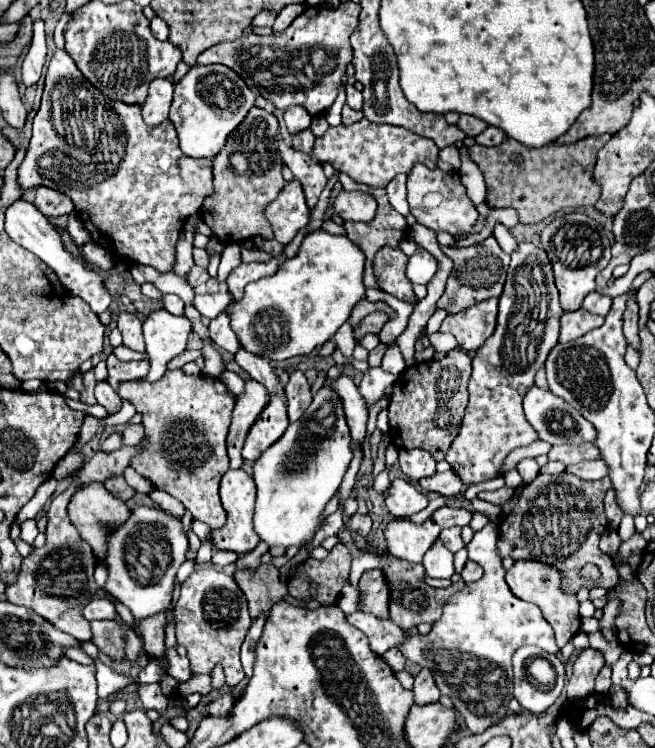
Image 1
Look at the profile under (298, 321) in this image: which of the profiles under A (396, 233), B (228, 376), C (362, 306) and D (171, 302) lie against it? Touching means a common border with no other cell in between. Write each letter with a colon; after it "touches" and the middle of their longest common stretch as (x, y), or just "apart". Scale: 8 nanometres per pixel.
A: touches (362, 255)
B: apart
C: touches (354, 306)
D: apart

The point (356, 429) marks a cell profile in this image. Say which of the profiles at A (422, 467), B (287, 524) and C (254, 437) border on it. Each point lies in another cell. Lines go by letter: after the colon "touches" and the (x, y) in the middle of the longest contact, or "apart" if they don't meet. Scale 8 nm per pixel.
A: apart
B: touches (343, 410)
C: apart

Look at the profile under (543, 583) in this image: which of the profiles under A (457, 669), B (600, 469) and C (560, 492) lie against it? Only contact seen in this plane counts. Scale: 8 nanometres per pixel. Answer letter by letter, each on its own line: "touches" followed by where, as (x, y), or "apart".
A: touches (533, 604)
B: apart
C: touches (541, 562)

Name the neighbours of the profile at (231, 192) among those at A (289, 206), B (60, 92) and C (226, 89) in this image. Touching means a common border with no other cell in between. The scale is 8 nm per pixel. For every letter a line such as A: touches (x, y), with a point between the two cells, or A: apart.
A: touches (265, 209)
B: touches (213, 186)
C: touches (232, 132)

